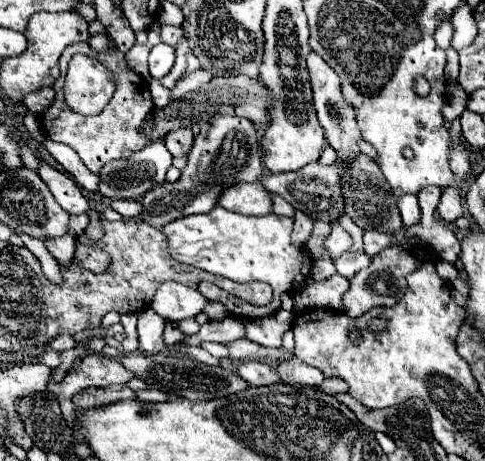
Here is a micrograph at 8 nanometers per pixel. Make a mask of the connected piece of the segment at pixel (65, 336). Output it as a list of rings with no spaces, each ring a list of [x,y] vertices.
[[[61,331],[55,339],[51,339],[49,345],[55,351],[65,351],[65,349],[73,349],[75,347],[75,341],[73,341],[73,335],[69,331]]]

